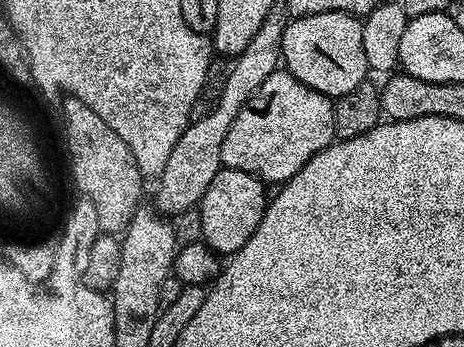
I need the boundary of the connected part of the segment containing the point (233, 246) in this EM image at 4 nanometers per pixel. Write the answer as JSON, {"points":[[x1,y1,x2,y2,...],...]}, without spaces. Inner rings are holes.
{"points":[[223,167,216,179,208,183,208,191,204,191,200,202,203,229,201,240,210,245,219,255,229,255,240,251,248,239,252,239,252,231,260,227,260,219,268,204,267,186,258,177,248,175,248,171,236,171]]}

